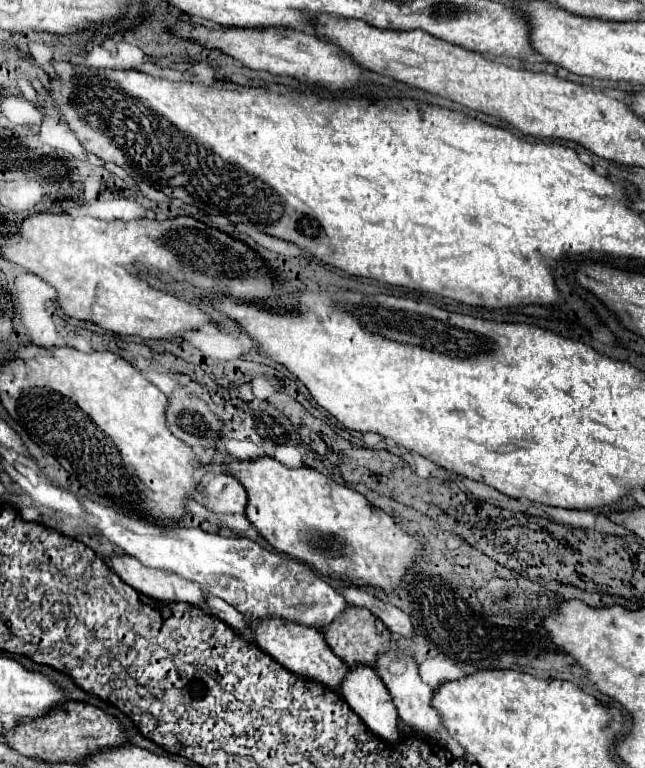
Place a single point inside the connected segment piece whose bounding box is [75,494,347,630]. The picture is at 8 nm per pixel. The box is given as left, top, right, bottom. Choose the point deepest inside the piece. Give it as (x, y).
(260, 583)

